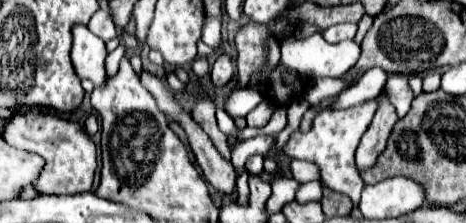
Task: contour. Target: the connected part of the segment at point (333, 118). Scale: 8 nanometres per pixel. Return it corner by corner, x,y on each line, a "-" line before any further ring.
369,99
361,105
347,107
347,109
323,111
313,119
313,125
307,133
301,133
299,129
291,133
289,141
283,147
283,153
289,159
305,159
305,161
315,163
319,167
321,179
327,183
327,187
333,191
345,193
356,205
365,184
360,174
357,174
355,147
361,141
361,135
367,131
375,111
377,111
377,99

